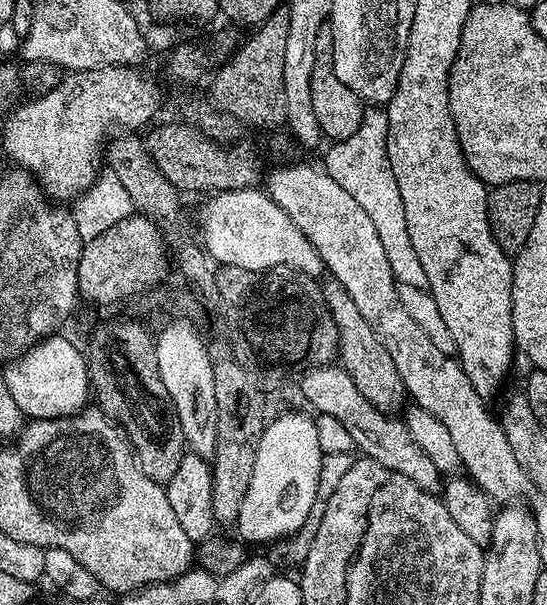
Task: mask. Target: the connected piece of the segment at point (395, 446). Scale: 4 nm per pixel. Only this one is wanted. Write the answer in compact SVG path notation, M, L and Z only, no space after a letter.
M339 364L324 365L321 369L309 369L299 378L300 393L316 408L317 414L334 415L350 431L353 446L365 457L382 463L390 471L398 471L398 475L406 475L410 483L422 487L428 493L439 494L442 489L442 474L436 469L433 460L422 451L408 433L403 420L383 413L358 387L354 387L354 379Z

